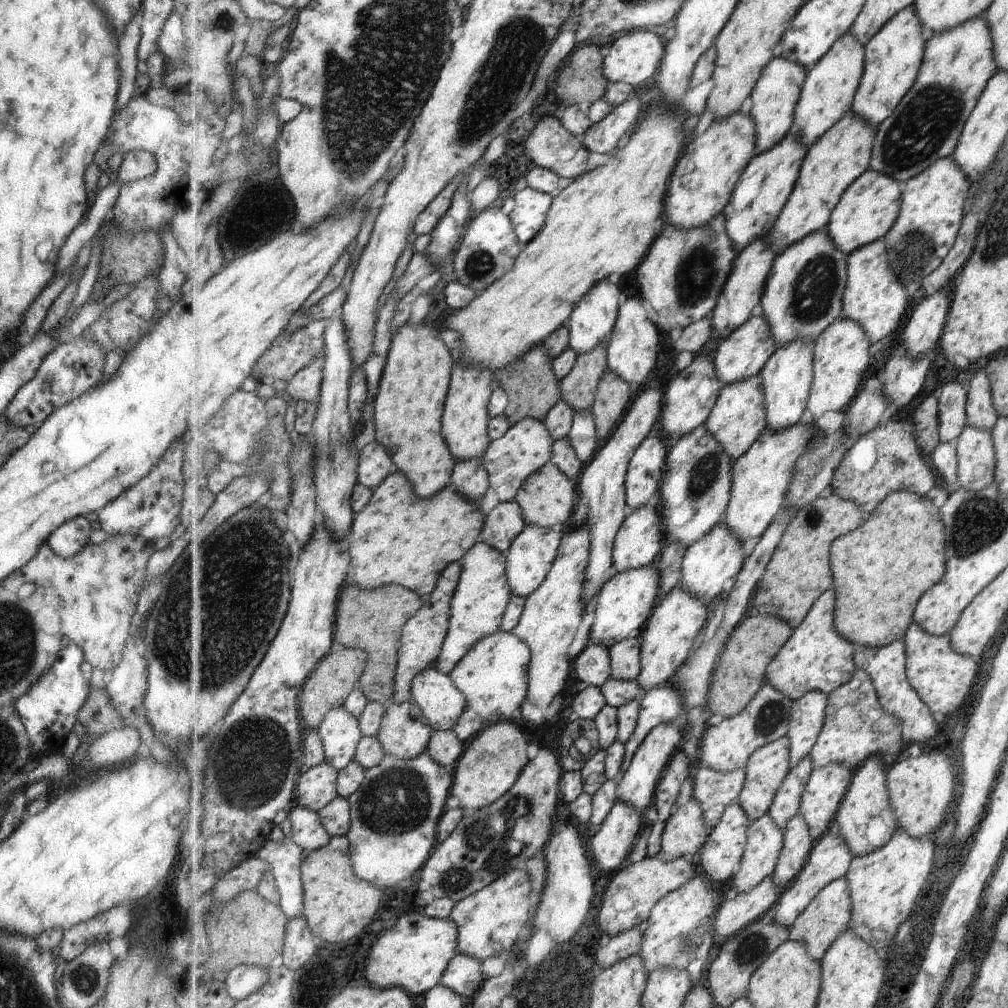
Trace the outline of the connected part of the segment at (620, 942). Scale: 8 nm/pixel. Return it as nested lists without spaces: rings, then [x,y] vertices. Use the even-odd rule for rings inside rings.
[[[644,926],[629,929],[611,937],[606,945],[596,951],[596,962],[605,969],[615,966],[633,955],[639,955],[644,944]]]

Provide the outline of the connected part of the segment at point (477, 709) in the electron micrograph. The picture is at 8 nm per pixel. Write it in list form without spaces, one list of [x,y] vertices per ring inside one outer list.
[[[499,629],[495,634],[482,638],[459,661],[456,669],[450,674],[457,688],[465,695],[468,702],[468,714],[462,716],[454,731],[464,743],[475,739],[485,726],[493,723],[516,720],[520,714],[529,690],[529,665],[532,651],[526,642],[523,642],[515,633]]]

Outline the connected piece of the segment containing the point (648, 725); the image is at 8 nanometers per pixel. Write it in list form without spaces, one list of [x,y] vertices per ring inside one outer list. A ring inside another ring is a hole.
[[[671,686],[649,689],[641,699],[641,712],[633,736],[625,743],[626,753],[619,779],[627,772],[645,737],[661,723],[672,723],[687,713],[678,691]]]

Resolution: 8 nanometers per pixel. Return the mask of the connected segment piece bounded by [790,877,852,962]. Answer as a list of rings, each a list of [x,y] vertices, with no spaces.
[[[843,877],[829,883],[818,895],[815,901],[808,906],[803,914],[790,928],[791,940],[803,941],[808,946],[809,954],[821,962],[832,944],[850,928],[852,922],[852,898],[848,880]]]

